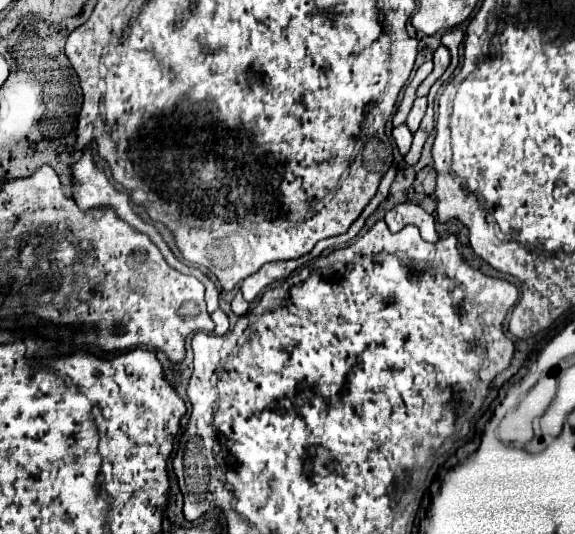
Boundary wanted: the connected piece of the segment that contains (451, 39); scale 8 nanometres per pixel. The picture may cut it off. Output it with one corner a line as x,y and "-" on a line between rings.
452,28
442,36
442,44
450,50
452,60
458,60
458,48
462,44
462,38
464,38
464,32
460,28

